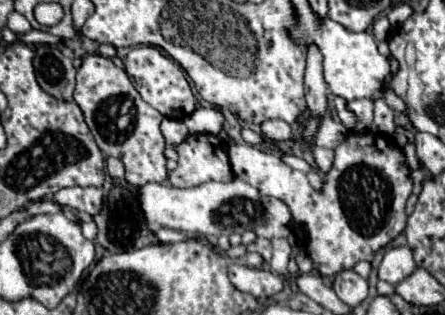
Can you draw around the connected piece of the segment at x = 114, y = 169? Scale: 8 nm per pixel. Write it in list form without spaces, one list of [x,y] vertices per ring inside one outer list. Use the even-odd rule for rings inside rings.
[[[106,158],[106,170],[112,178],[124,178],[124,164],[118,158]]]

